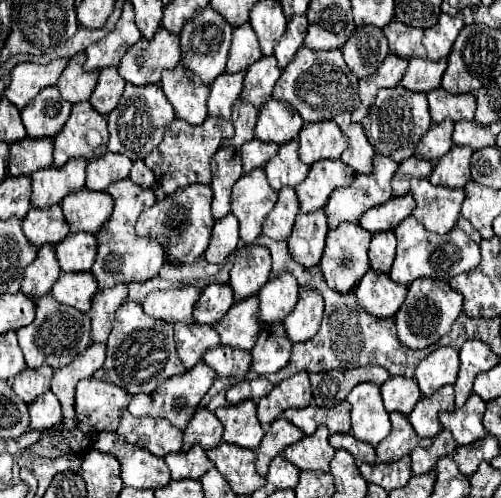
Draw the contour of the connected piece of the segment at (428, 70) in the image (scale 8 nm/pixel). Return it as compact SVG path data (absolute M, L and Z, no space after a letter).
M410 59L410 65L400 81L404 89L428 93L438 89L442 83L442 75L446 71L446 61L430 61L430 59Z

